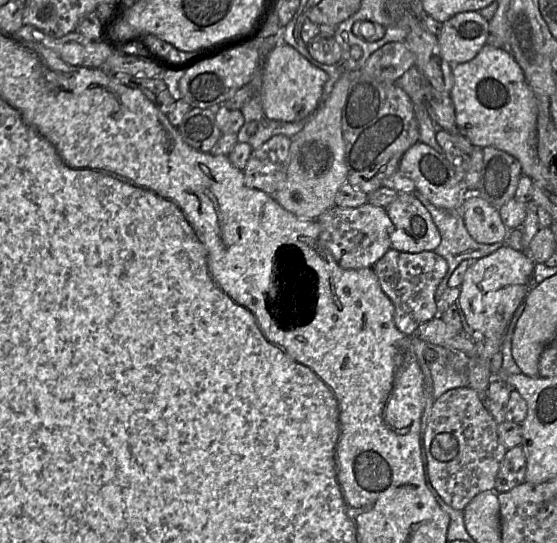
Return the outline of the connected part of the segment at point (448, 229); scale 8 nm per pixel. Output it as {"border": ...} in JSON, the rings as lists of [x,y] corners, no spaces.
{"border":[[[419,191],[414,196],[424,205],[430,213],[433,222],[441,235],[441,242],[434,250],[447,261],[447,272],[445,282],[440,289],[436,290],[436,301],[441,298],[448,286],[448,280],[458,265],[467,259],[478,260],[486,257],[497,249],[504,246],[504,242],[494,244],[483,244],[476,242],[468,233],[459,210],[443,210],[433,205]]]}

